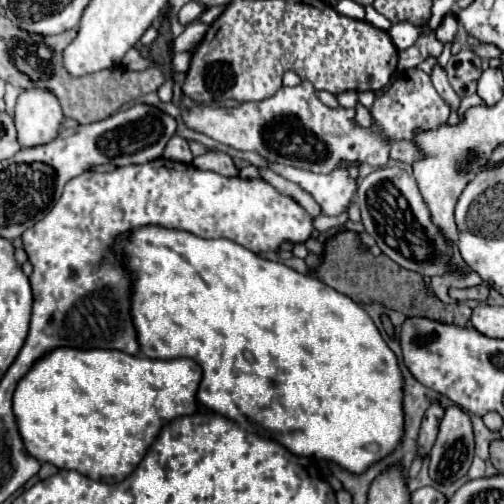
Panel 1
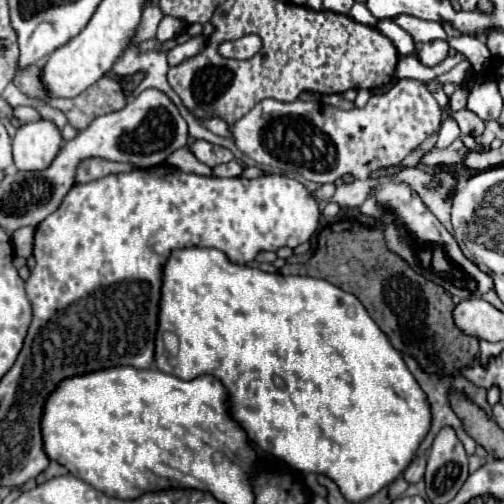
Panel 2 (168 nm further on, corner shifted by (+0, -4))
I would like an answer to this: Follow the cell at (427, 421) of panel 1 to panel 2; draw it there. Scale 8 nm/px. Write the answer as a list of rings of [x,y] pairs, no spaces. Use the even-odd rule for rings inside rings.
[[[418,457],[416,461],[412,461],[412,465],[404,471],[404,479],[412,485],[412,483],[418,483],[422,477],[424,477],[424,469],[426,469],[426,459],[424,457]]]

